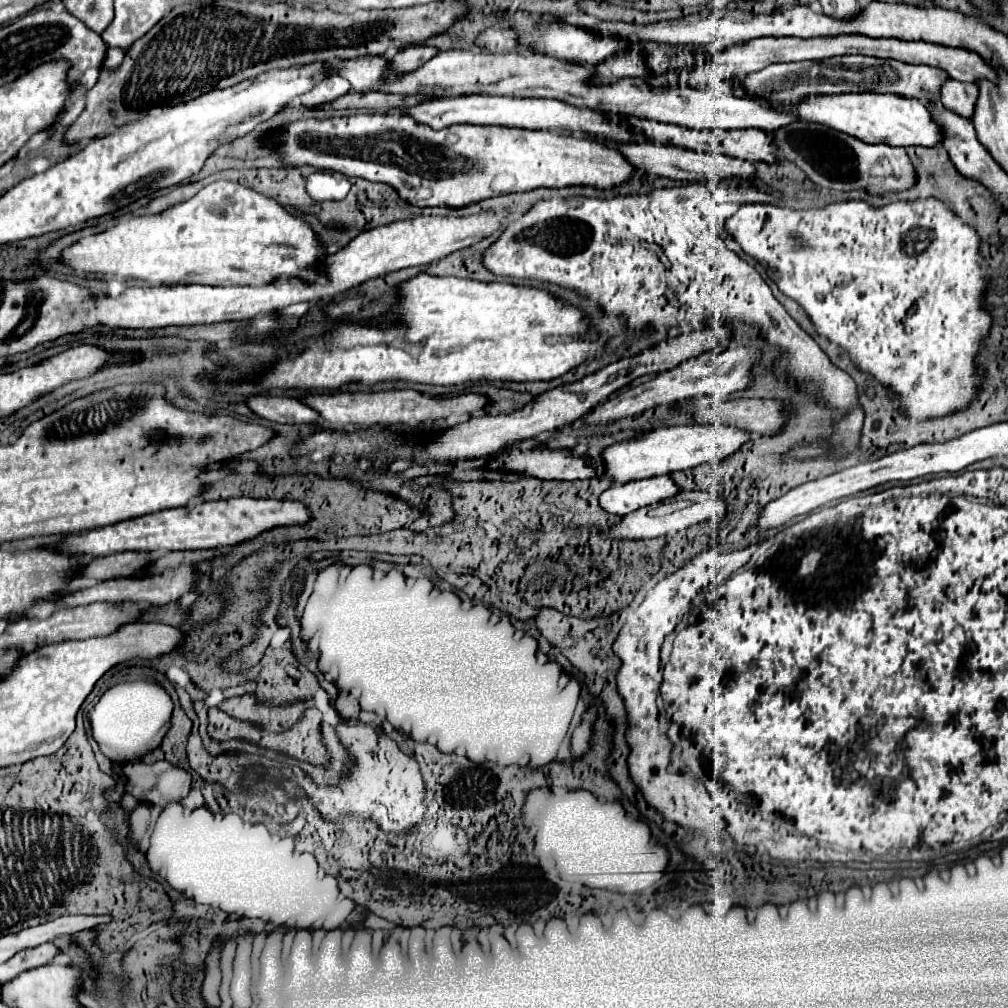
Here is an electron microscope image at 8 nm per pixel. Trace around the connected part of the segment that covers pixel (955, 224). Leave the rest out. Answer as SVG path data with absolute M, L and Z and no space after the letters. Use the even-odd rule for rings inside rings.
M935 196L919 198L913 202L897 200L897 202L891 202L887 206L879 206L879 208L875 208L867 200L831 202L829 206L803 208L803 210L795 210L789 206L747 202L747 204L741 204L739 210L731 218L725 220L725 230L733 236L733 240L743 248L743 252L747 256L755 258L763 268L767 268L767 270L771 268L773 272L779 274L779 278L775 280L779 290L785 296L789 296L791 300L795 300L807 312L807 316L811 318L819 336L827 338L829 342L833 342L845 350L849 346L849 358L855 364L855 368L865 372L867 376L875 378L885 390L891 390L895 408L905 418L909 418L909 420L935 420L935 418L945 418L945 416L951 416L959 410L971 408L971 404L979 396L981 386L987 382L987 372L981 372L977 366L977 354L983 350L985 340L989 338L991 328L993 328L991 308L985 304L985 296L987 296L989 284L991 284L991 270L987 266L987 260L981 256L981 236L977 234L977 230L973 230L969 224L965 224L961 220L961 216L949 204L945 204L943 200L939 200Z

